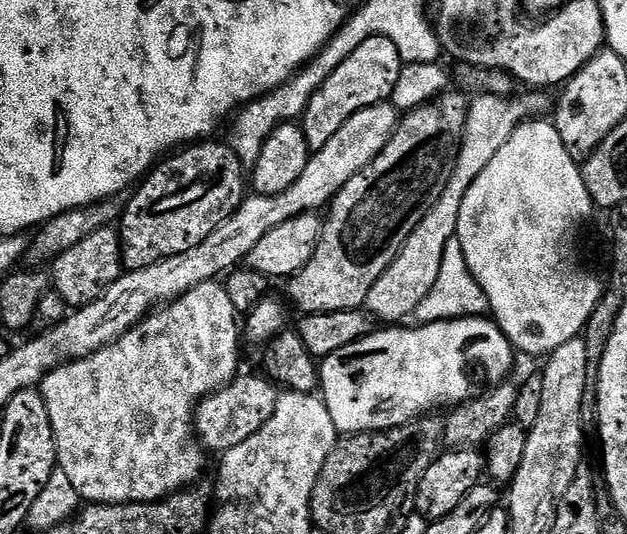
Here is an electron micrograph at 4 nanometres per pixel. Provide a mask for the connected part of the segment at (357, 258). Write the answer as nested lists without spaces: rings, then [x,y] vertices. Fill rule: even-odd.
[[[462,92],[443,93],[426,105],[409,111],[399,121],[384,152],[380,152],[380,156],[376,156],[376,160],[372,160],[368,168],[356,172],[356,176],[352,176],[352,180],[348,180],[344,188],[340,188],[325,211],[322,235],[316,244],[316,250],[312,252],[312,258],[288,282],[290,298],[294,301],[295,308],[302,310],[303,315],[344,312],[365,307],[368,292],[372,292],[372,284],[380,280],[388,264],[396,260],[404,240],[408,240],[416,224],[420,224],[420,220],[428,216],[432,204],[440,200],[440,192],[444,192],[452,176],[452,168],[462,147],[467,113],[468,98]]]

